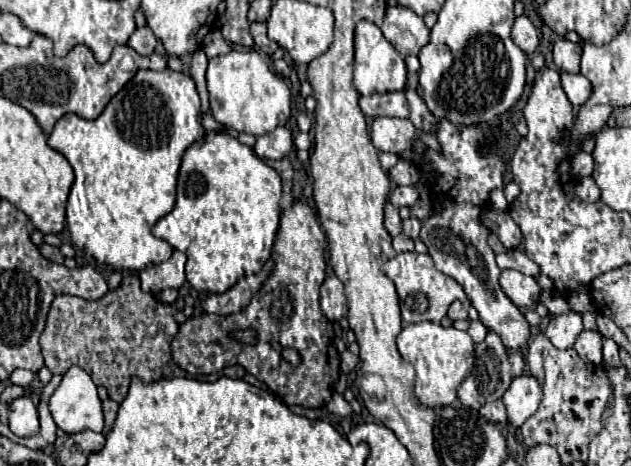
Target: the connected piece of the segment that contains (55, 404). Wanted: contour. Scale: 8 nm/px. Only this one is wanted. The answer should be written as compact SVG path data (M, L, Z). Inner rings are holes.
M73 366L65 372L59 388L49 398L49 410L55 424L67 434L77 434L81 430L93 430L93 432L103 430L103 412L101 412L101 400L97 396L97 386L93 384L91 376L79 366Z

